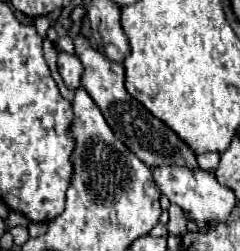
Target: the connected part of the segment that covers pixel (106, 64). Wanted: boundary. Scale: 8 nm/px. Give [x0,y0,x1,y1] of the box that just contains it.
[74,35,198,169]

